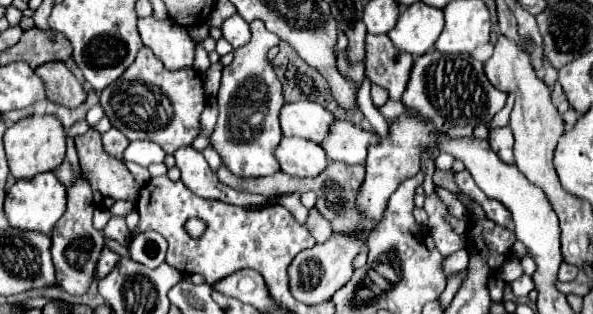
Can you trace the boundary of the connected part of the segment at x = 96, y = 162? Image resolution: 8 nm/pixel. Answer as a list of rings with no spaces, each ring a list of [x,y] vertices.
[[[90,128],[86,132],[86,136],[76,138],[76,150],[78,150],[78,156],[80,156],[82,172],[84,172],[86,180],[88,180],[88,184],[92,186],[94,206],[96,208],[110,208],[118,200],[136,200],[138,198],[140,184],[134,180],[134,176],[130,174],[130,170],[126,168],[126,164],[122,160],[114,160],[112,156],[106,156],[98,132],[94,132]]]

